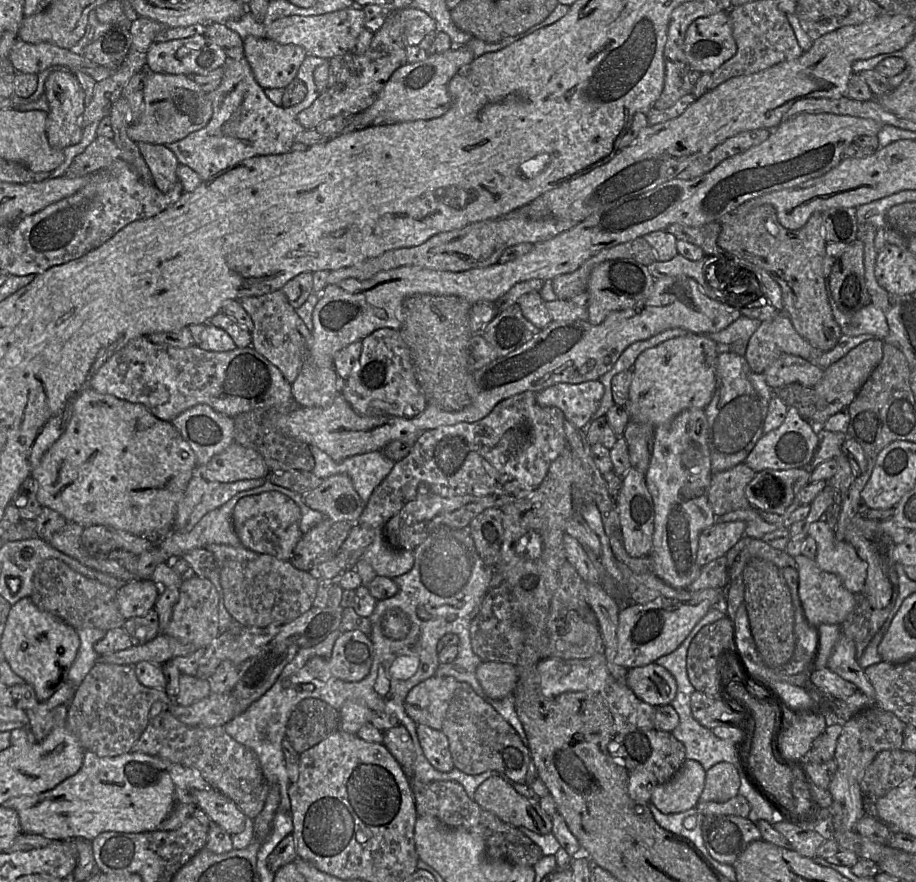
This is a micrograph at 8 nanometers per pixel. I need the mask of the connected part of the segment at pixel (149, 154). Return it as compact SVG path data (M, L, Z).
M137 143L137 145L151 172L153 184L163 193L172 190L178 182L176 171L179 162L175 154L162 144Z

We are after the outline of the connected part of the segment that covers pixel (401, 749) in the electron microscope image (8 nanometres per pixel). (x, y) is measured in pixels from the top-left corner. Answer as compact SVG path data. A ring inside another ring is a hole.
M397 724L382 732L383 744L400 764L405 774L410 777L413 774L414 746L407 729Z

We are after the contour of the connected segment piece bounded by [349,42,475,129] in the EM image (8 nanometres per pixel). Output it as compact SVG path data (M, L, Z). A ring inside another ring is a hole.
M451 42L451 48L443 53L428 54L423 60L414 63L405 63L394 71L373 104L363 112L349 119L349 128L364 129L371 125L430 120L444 115L452 104L448 91L450 80L463 65L470 64L474 58L475 56L468 46L454 46Z

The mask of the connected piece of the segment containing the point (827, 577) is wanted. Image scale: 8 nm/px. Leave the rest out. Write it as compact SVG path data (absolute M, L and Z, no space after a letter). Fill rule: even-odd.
M803 554L794 557L799 574L799 598L807 621L818 627L821 624L840 625L855 606L855 595L849 592L840 578L821 570L815 559Z

